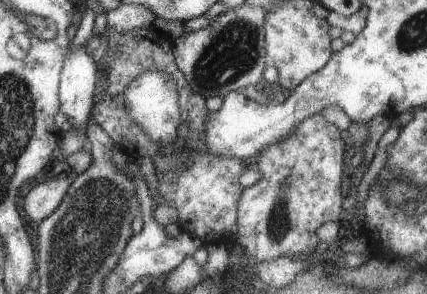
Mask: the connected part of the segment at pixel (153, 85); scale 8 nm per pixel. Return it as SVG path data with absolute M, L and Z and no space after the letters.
M144 71L125 88L125 105L132 120L149 134L153 141L170 144L176 140L180 126L180 105L176 81L164 71Z

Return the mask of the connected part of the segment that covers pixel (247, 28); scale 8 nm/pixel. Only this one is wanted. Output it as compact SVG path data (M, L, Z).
M244 3L214 17L204 28L174 40L173 55L178 70L184 74L195 93L206 99L213 96L224 98L229 92L243 93L244 88L262 80L267 67L264 30L266 14L262 7Z

